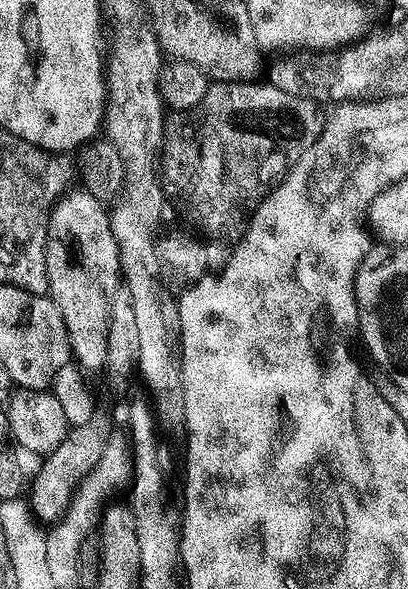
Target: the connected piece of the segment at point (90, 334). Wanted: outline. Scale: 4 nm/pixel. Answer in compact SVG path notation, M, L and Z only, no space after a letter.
M80 187L65 192L48 214L44 254L48 293L68 329L71 356L86 367L103 366L112 300L122 281L118 243L114 239L112 218L105 202L94 199L94 195Z

